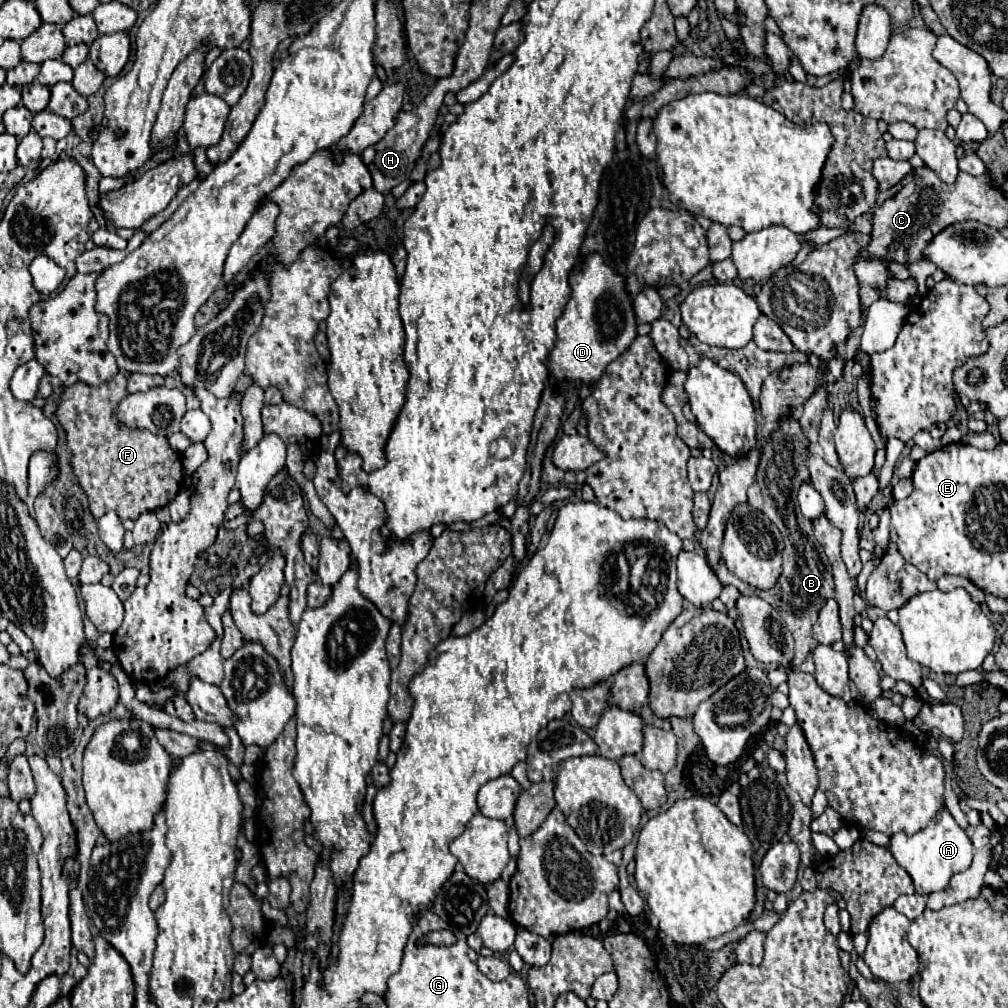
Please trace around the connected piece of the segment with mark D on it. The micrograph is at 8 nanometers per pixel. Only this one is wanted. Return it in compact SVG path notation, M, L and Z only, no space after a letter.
M598 253L588 255L584 265L580 265L572 271L570 285L572 285L572 295L564 309L564 315L556 323L558 341L552 349L546 365L550 369L550 375L556 381L570 379L570 381L580 381L580 383L594 383L600 379L606 365L612 363L620 353L624 353L636 337L636 315L632 309L632 297L626 291L624 277L618 275L614 269L610 269Z

